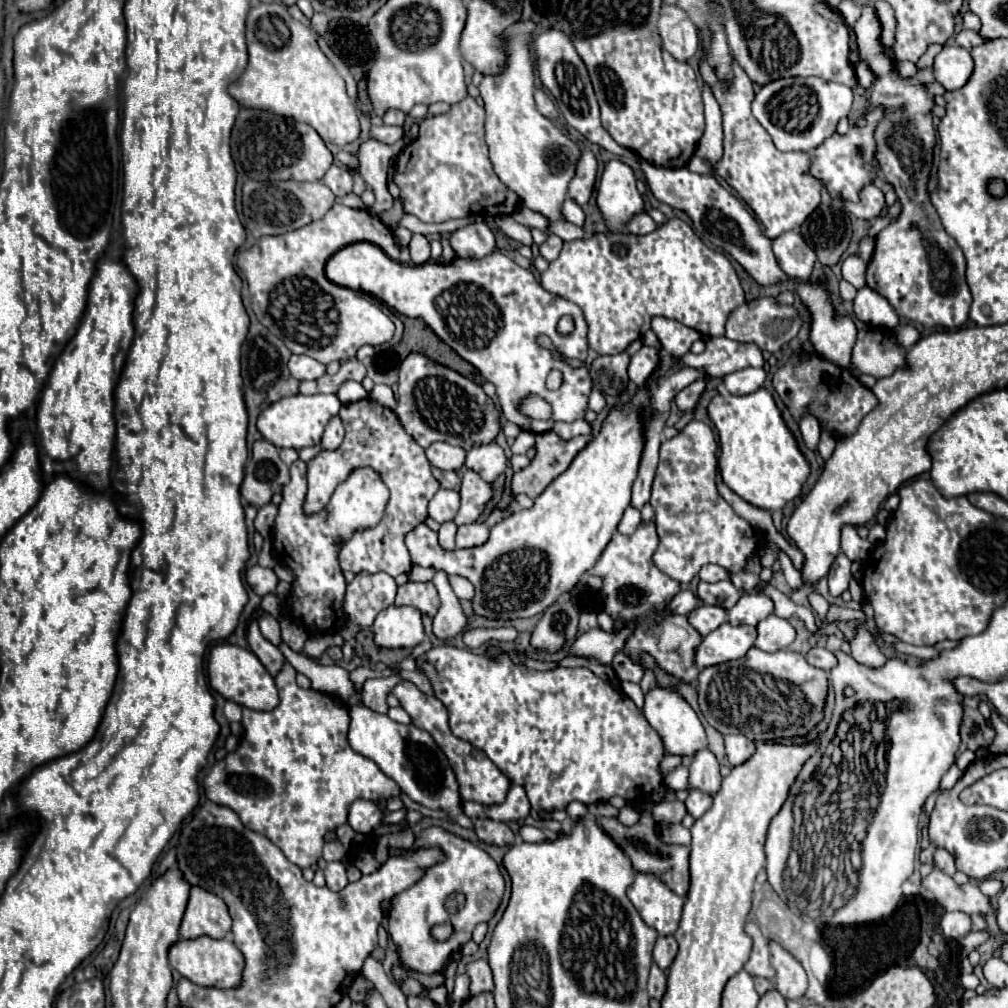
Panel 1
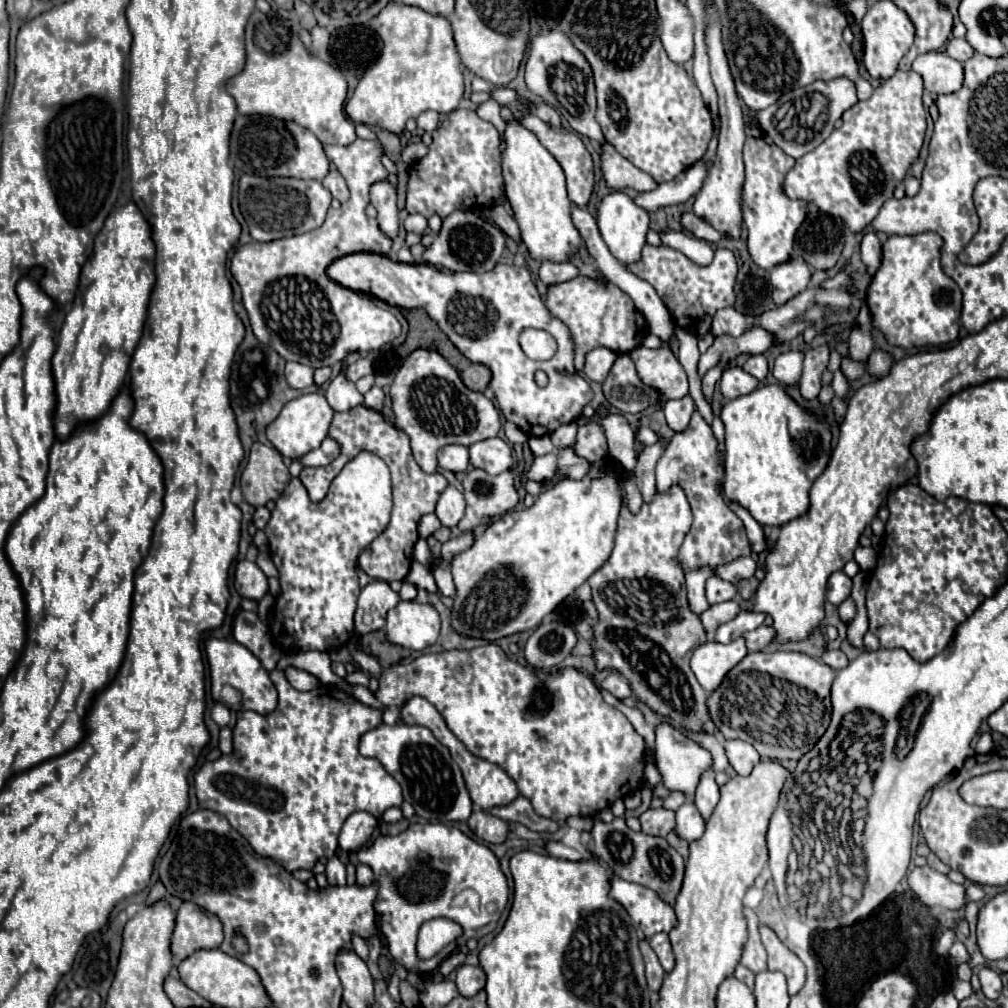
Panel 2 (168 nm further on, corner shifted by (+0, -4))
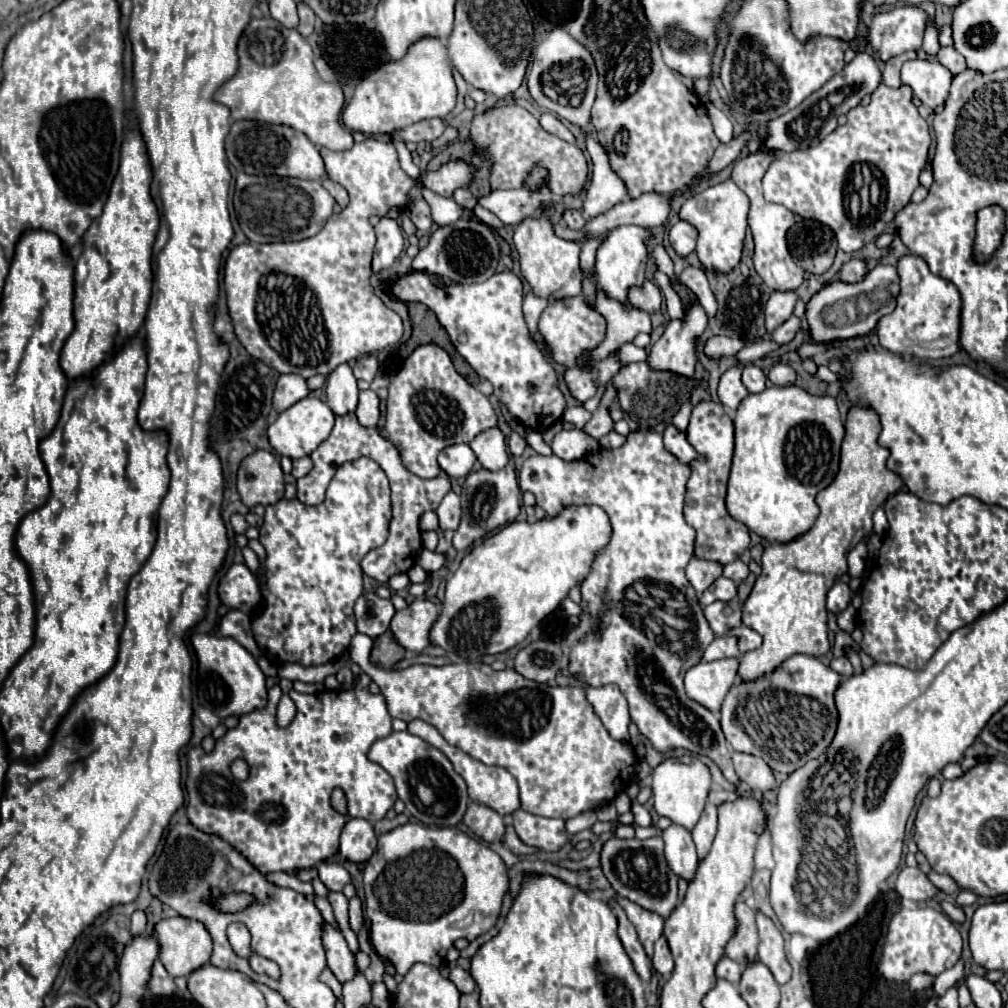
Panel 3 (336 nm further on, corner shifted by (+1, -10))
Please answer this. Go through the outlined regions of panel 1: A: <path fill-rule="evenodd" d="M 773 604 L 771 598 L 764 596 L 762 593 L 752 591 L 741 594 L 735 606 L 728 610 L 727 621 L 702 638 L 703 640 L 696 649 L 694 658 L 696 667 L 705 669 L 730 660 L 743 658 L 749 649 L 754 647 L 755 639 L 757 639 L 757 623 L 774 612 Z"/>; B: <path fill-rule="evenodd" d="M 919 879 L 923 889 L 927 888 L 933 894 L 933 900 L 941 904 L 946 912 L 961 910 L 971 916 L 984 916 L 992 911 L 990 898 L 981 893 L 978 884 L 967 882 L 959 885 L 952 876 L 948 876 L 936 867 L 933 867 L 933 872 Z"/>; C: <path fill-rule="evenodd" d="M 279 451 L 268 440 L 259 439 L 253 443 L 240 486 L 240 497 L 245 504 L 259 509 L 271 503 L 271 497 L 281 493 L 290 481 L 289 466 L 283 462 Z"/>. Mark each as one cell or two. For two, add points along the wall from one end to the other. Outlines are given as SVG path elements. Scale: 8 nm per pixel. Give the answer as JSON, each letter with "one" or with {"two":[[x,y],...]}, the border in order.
{"A":{"two":[[726,622],[731,625],[748,624],[756,626]]},"B":"one","C":"one"}

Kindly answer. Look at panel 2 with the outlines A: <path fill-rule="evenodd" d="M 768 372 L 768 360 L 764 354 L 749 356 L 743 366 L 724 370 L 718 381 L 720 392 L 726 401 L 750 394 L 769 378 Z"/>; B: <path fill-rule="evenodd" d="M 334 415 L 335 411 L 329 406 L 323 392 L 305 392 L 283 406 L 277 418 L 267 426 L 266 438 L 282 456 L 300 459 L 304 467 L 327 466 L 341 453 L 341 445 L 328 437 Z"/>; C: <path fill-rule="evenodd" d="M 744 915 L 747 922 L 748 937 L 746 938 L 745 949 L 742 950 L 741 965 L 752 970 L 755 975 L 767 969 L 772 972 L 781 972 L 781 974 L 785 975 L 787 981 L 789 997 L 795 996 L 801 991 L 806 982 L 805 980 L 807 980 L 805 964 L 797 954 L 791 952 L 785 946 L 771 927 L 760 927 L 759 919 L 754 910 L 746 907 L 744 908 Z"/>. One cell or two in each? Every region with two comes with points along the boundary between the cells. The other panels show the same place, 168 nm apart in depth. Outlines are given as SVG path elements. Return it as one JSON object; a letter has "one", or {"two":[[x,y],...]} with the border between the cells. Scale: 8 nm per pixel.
{"A":{"two":[[739,367],[751,373],[761,382]]},"B":{"two":[[327,436],[314,449],[311,449],[299,458]]},"C":{"two":[[759,926],[758,932],[767,955],[768,968]]}}

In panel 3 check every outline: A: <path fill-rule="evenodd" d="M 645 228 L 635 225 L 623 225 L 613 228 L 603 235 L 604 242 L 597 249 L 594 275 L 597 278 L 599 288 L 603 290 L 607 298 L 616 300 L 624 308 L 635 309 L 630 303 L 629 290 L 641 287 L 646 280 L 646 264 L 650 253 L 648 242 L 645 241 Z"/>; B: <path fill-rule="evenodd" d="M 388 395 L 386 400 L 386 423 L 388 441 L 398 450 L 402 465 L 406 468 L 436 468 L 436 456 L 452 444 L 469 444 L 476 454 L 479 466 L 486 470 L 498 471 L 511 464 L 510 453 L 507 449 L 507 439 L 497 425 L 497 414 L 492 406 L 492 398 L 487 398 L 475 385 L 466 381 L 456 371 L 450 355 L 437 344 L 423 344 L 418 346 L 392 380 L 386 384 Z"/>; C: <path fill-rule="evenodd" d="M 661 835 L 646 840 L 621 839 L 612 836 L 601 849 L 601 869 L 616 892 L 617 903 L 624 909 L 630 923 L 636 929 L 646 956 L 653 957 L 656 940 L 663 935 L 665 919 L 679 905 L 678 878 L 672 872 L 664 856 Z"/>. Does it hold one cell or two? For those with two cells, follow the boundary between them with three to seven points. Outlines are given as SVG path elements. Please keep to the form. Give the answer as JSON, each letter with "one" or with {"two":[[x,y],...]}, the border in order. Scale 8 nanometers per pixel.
{"A":"one","B":{"two":[[497,425],[482,430],[468,443]]},"C":{"two":[[617,897],[630,899],[645,909],[654,911],[664,919]]}}

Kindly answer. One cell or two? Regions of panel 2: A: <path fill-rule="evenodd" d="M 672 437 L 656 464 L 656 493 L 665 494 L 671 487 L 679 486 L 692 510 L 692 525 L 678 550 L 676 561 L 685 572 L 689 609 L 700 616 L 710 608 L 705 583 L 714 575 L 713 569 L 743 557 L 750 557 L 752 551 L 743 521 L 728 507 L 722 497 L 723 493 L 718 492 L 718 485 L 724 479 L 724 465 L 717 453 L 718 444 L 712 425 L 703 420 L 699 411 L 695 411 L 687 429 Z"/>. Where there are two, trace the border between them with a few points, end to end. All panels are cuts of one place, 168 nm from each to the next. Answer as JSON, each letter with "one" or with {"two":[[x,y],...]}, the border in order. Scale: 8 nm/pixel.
{"A":{"two":[[712,569],[709,566],[702,566],[685,573]]}}

